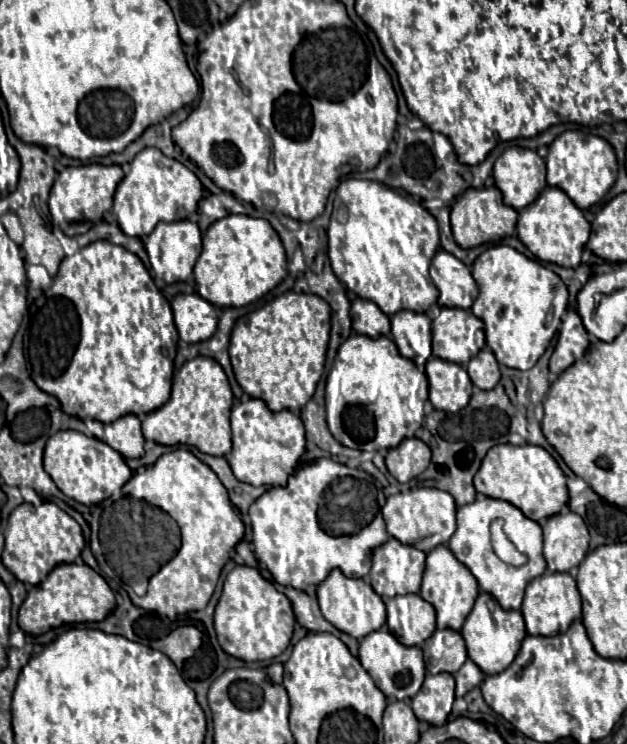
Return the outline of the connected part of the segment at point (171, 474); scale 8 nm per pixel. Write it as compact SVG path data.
M177 448L169 454L163 454L153 466L141 468L137 470L131 480L123 486L123 494L133 496L137 500L145 500L161 510L165 510L181 528L181 548L177 552L175 558L171 558L151 580L149 580L149 588L145 596L137 596L129 586L125 588L131 602L143 610L153 610L155 614L166 616L172 621L183 618L184 623L189 619L189 612L195 610L203 610L217 586L221 568L225 566L225 562L229 560L229 552L235 548L235 544L243 538L243 522L239 518L239 514L231 508L229 504L229 496L227 490L223 488L223 484L219 484L219 478L215 476L215 472L211 472L211 468L207 468L199 458L195 458L189 450Z

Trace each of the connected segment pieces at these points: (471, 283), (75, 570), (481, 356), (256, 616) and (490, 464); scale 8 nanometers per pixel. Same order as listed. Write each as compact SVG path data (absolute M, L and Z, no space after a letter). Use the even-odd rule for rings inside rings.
M439 250L429 268L431 280L439 290L439 306L469 310L477 298L477 284L467 266L445 250Z
M61 564L39 586L33 586L19 608L19 628L31 636L41 636L63 624L101 622L115 608L115 594L109 584L87 564Z
M483 348L467 366L467 372L471 376L471 382L481 388L481 390L491 390L501 374L499 374L499 364L495 360L495 354L489 348Z
M235 566L223 582L223 594L219 598L219 604L215 608L215 632L217 632L217 642L219 646L231 654L233 658L245 660L245 662L257 662L257 660L269 660L279 656L291 642L294 626L296 624L291 602L287 600L285 594L277 592L275 586L265 580L259 570L249 568L249 566Z
M499 444L491 448L483 458L479 472L475 474L475 490L489 498L505 500L517 506L527 518L535 522L559 514L569 500L565 474L561 472L559 464L551 458L547 450L533 444L523 444L523 446Z

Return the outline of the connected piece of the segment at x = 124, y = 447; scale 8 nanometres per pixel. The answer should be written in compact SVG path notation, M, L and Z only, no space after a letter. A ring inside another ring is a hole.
M135 414L121 416L119 420L107 424L103 442L115 448L123 458L141 458L145 454L141 422Z

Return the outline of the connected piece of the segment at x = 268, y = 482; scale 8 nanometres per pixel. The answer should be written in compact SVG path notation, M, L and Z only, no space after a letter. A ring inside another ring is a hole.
M247 400L231 410L233 450L227 462L239 482L251 486L287 486L301 454L305 452L305 428L299 416L289 410L271 412L263 400Z

